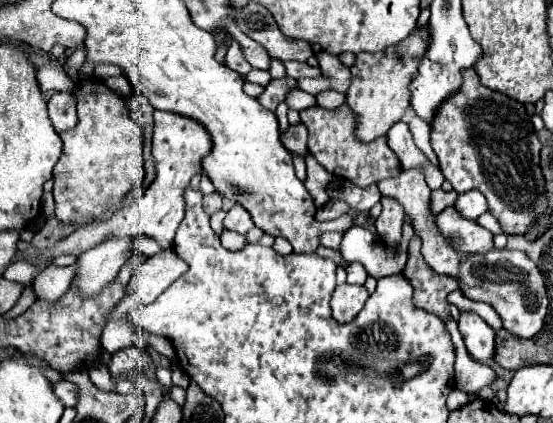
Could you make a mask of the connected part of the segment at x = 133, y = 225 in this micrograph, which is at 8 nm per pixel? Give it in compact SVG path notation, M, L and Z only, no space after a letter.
M154 111L154 139L152 139L152 157L154 157L154 167L156 167L154 183L132 205L114 211L110 219L102 219L98 223L78 227L74 233L60 239L56 245L40 251L38 263L52 263L58 255L78 257L82 251L92 249L104 239L112 239L112 237L146 235L154 239L160 247L172 247L174 233L184 217L184 199L182 199L184 187L190 183L194 175L202 173L200 159L206 153L210 153L210 135L200 123L196 123L194 119L176 115L176 113Z

